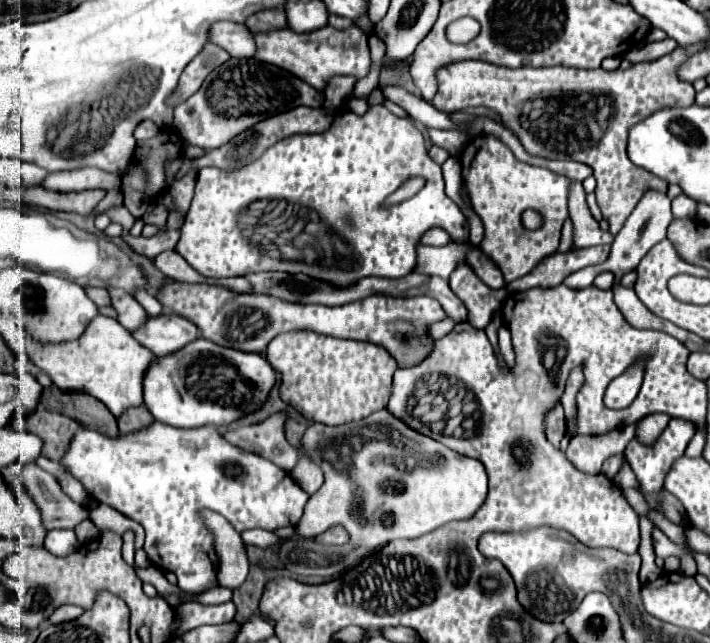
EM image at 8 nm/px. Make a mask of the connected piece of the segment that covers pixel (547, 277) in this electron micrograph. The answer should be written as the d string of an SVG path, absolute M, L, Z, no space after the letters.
M593 246L590 248L572 249L567 254L551 254L543 258L527 276L513 280L507 284L507 290L511 292L523 292L535 286L541 288L553 288L559 286L571 272L581 270L585 266L603 264L609 258L611 246Z

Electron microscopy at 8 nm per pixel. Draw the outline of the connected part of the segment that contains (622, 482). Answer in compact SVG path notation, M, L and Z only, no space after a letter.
M623 458L623 464L621 464L621 470L615 474L613 482L615 482L619 488L623 488L623 490L627 490L627 488L639 490L639 482L637 482L637 478L635 478L635 474L633 474L633 470L631 470L631 466L627 464L625 458Z

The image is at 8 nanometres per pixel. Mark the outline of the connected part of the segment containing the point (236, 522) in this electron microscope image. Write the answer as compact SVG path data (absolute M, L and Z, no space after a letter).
M153 422L151 428L119 434L117 438L109 438L97 430L77 430L59 464L85 486L93 500L117 508L121 514L145 528L145 552L151 564L159 570L167 568L175 572L179 580L177 586L183 592L201 592L217 584L219 558L215 554L211 534L197 516L199 510L207 508L219 512L237 528L237 532L249 528L275 530L283 526L295 526L303 514L305 502L309 500L309 496L295 484L295 480L291 480L285 470L263 456L229 444L215 426L175 428L163 422Z

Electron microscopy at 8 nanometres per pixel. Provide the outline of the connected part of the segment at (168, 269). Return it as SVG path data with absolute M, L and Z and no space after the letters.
M167 250L167 252L161 252L157 258L155 258L155 266L169 278L175 278L175 280L183 280L183 282L211 282L207 278L201 278L197 276L195 270L189 268L189 264L175 252L175 250Z

